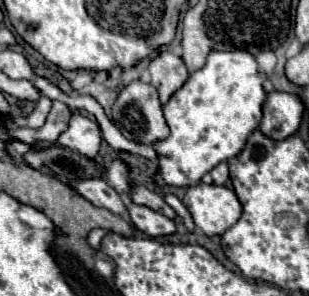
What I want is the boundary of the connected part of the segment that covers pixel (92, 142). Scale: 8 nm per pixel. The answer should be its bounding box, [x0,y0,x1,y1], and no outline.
[57,113,101,157]

